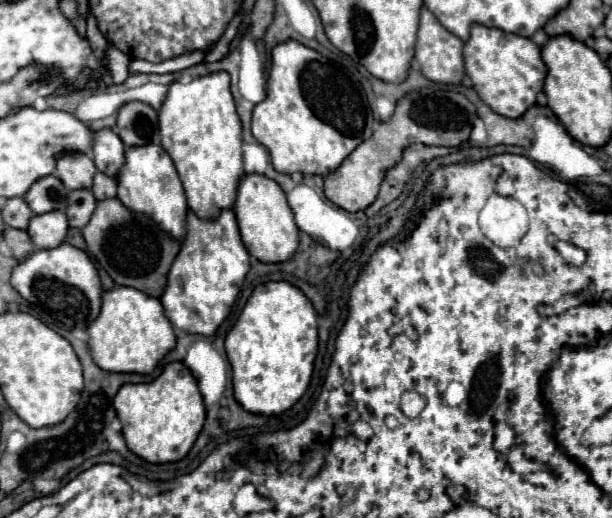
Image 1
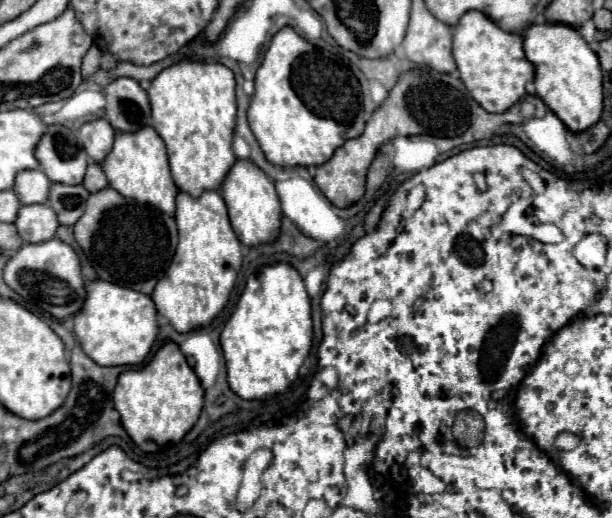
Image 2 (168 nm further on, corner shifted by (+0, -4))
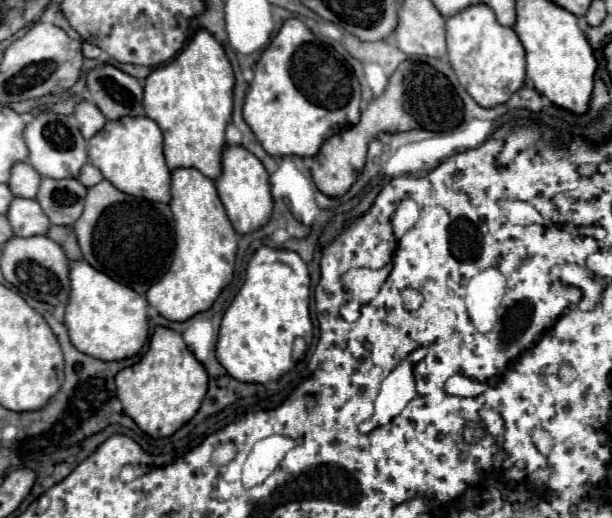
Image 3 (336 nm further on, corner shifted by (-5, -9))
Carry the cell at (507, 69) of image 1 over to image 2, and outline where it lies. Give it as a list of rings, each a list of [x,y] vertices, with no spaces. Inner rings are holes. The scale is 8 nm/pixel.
[[[468,10],[452,28],[452,56],[464,86],[486,112],[506,112],[526,94],[526,84],[534,80],[534,66],[524,56],[522,36],[504,32],[478,10]]]

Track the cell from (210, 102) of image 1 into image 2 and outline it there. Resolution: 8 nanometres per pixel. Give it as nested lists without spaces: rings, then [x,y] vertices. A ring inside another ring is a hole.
[[[182,58],[164,68],[148,88],[152,108],[152,128],[168,148],[170,172],[178,188],[192,196],[204,190],[218,190],[228,164],[236,160],[232,152],[232,132],[236,124],[234,74],[220,62],[200,62]]]

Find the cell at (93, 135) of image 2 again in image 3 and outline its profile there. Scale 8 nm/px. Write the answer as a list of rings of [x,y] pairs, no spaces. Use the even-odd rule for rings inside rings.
[[[81,101],[75,107],[75,119],[79,121],[79,129],[87,141],[89,137],[95,137],[107,123],[105,115],[91,101]]]

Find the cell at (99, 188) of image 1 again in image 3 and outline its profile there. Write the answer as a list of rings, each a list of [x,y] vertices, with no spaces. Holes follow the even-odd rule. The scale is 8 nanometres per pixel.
[[[85,165],[85,167],[81,169],[79,181],[81,181],[85,187],[93,187],[93,185],[97,185],[97,183],[103,181],[103,175],[101,175],[101,171],[99,171],[95,165]]]

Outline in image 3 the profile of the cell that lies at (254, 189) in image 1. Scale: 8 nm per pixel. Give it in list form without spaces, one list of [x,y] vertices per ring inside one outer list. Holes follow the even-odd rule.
[[[227,147],[223,151],[223,169],[221,175],[215,179],[215,187],[221,203],[225,205],[227,217],[239,235],[253,233],[269,223],[273,213],[269,173],[253,153],[243,147]]]

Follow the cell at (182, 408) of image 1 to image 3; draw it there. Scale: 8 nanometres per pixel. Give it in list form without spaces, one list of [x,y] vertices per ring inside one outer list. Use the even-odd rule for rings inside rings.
[[[157,327],[143,359],[133,367],[119,371],[115,381],[123,413],[129,415],[143,433],[153,439],[161,439],[173,435],[195,417],[207,393],[209,377],[179,333]]]

